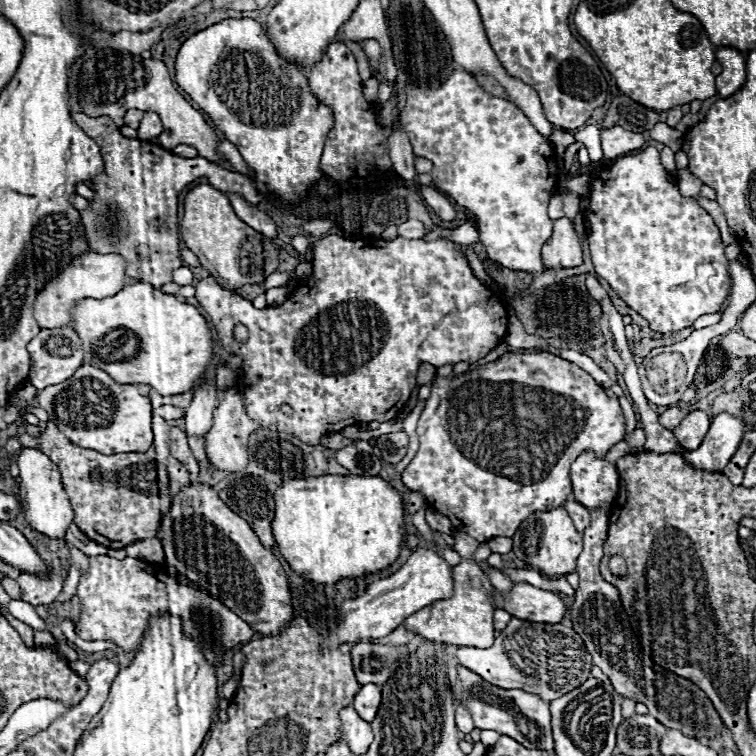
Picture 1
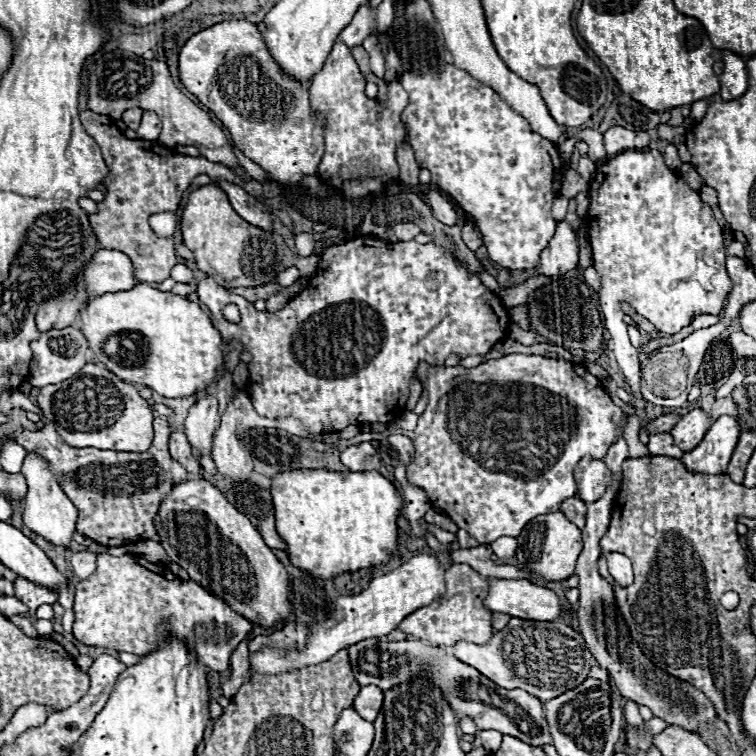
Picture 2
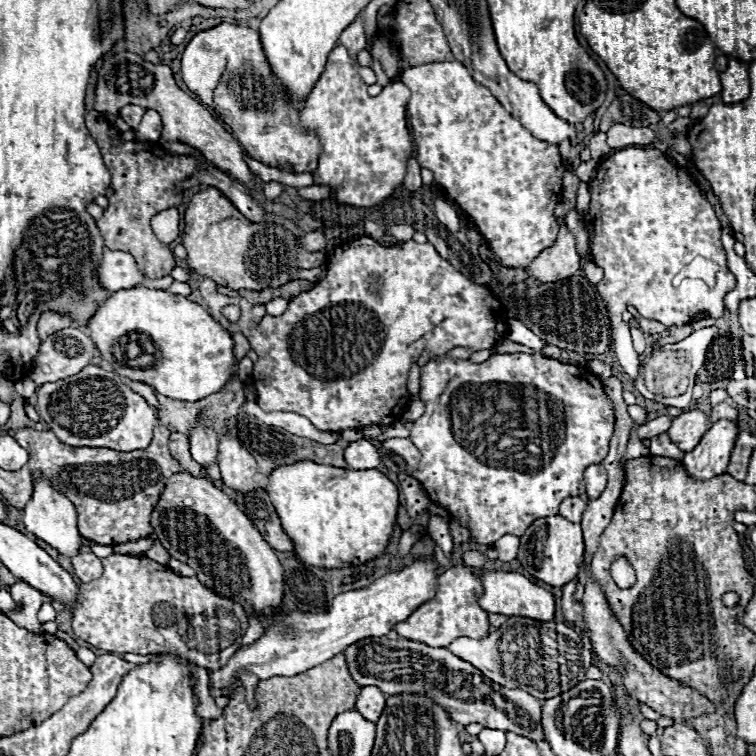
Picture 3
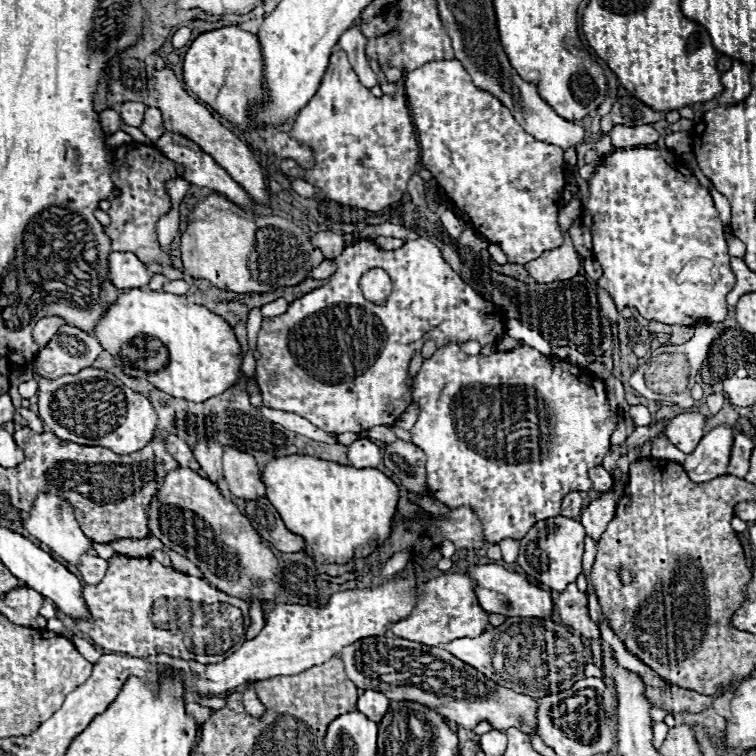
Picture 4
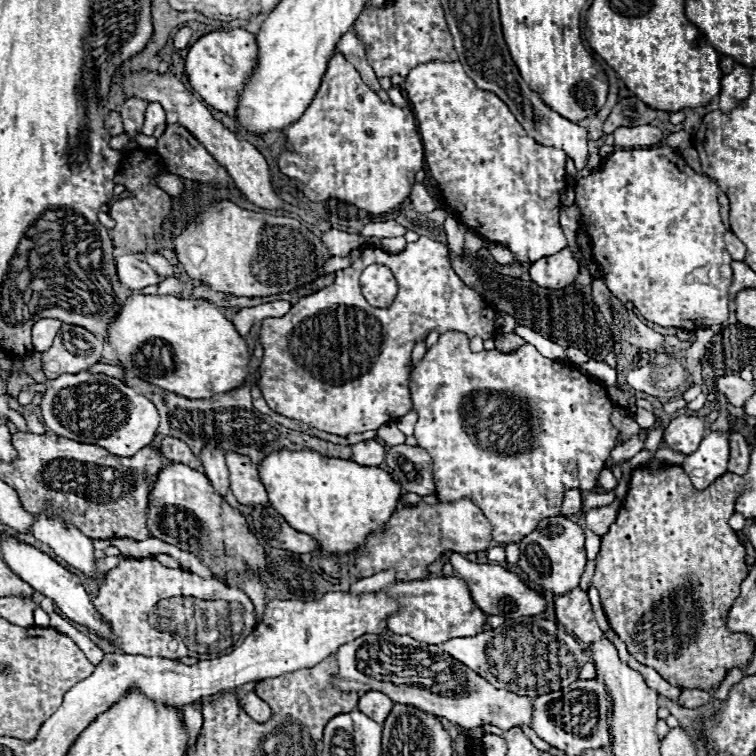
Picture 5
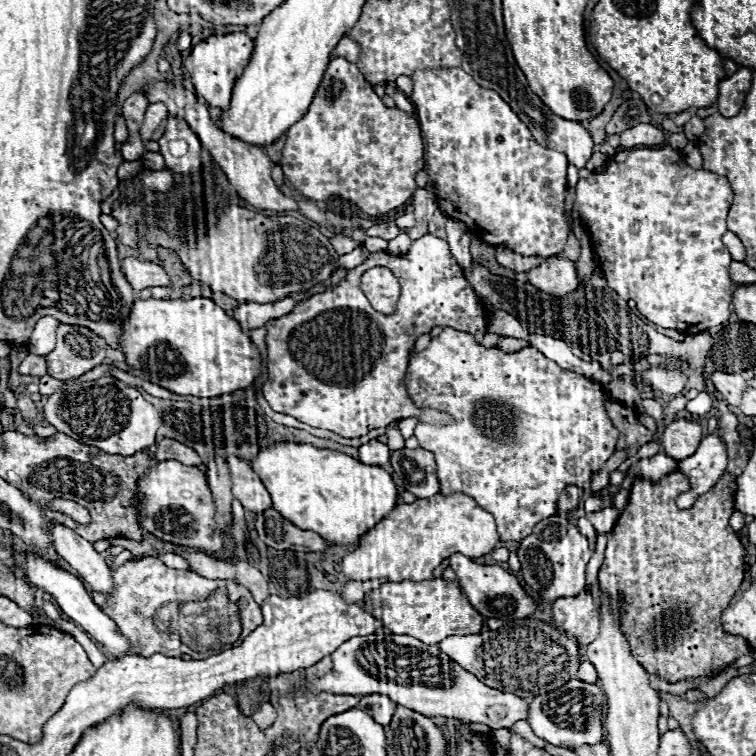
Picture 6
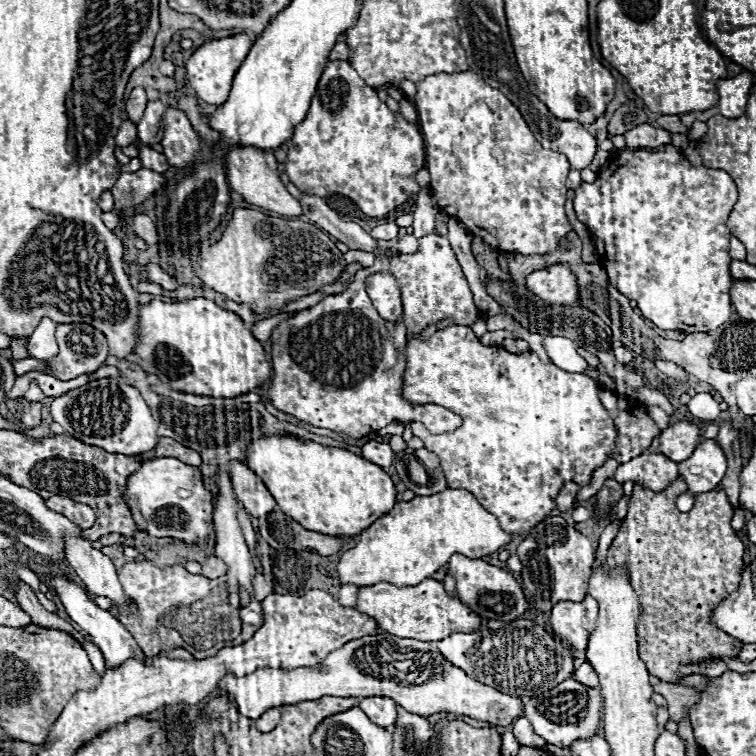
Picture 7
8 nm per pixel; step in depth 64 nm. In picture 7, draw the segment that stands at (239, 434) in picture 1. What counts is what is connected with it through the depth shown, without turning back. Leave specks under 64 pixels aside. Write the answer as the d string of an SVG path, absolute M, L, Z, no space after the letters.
M232 460L232 486L238 502L244 504L246 512L264 518L276 508L276 500L268 492L266 484L240 460Z

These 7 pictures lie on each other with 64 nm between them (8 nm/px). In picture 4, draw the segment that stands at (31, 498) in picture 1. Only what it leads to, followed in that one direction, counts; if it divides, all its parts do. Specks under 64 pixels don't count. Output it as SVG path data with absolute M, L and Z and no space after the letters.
M40 494L40 496L36 498L34 508L32 508L32 512L28 514L28 518L26 518L26 522L24 522L24 528L26 528L34 538L38 538L40 542L48 544L48 546L50 546L56 554L60 554L64 560L68 560L70 564L76 564L76 566L80 564L80 558L92 550L92 540L88 540L88 538L82 534L76 518L74 518L74 514L72 514L72 508L68 508L68 504L64 504L64 500L60 500L58 496L52 496L52 494Z

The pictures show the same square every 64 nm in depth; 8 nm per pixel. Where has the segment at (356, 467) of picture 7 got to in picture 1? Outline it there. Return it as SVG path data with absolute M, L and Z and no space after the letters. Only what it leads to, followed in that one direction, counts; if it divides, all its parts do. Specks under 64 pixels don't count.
M324 474L316 478L290 478L278 486L278 490L274 492L274 500L276 516L272 520L272 532L278 550L294 572L312 582L334 584L340 578L372 574L388 568L398 558L404 538L402 498L398 490L380 476Z

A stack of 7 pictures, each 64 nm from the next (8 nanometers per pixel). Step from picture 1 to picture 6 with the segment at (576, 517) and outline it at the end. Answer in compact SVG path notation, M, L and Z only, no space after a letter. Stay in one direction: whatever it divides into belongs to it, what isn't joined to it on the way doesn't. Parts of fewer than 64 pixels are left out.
M566 486L560 494L560 500L558 500L558 510L560 512L574 512L580 504L580 498L582 498L582 488L576 488L576 486Z

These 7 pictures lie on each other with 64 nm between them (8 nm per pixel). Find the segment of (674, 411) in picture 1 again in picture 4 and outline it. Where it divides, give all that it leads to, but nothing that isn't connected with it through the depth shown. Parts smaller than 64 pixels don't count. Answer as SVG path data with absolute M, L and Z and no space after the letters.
M656 422L656 424L652 424L652 426L638 426L638 428L630 434L630 438L624 442L624 446L618 448L618 452L624 456L624 454L628 454L628 450L632 450L632 448L636 448L636 446L644 446L644 442L648 442L650 438L654 438L654 436L658 436L658 434L662 434L662 432L664 432L664 422Z

